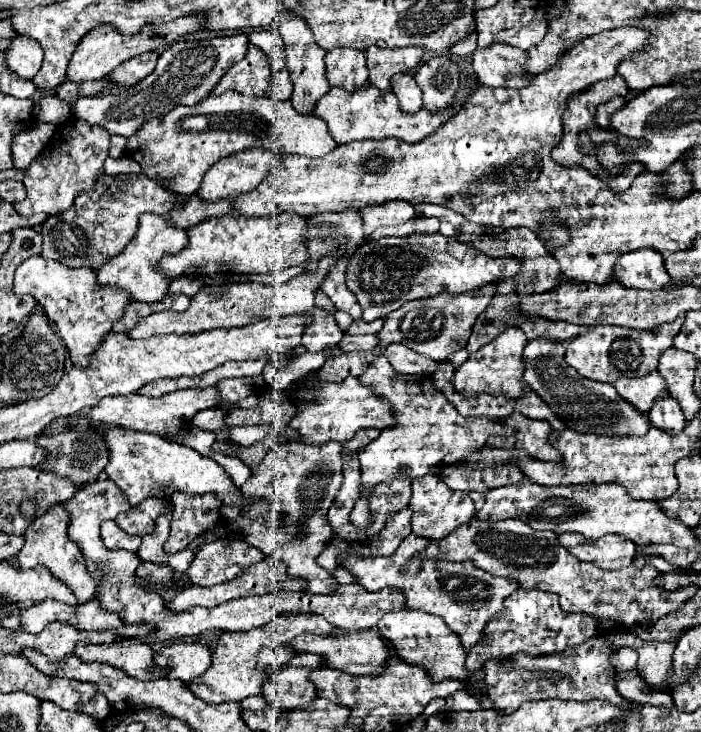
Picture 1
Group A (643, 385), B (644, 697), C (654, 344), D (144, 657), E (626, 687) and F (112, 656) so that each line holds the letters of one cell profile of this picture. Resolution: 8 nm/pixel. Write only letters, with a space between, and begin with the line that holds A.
A
B E
C
D F

